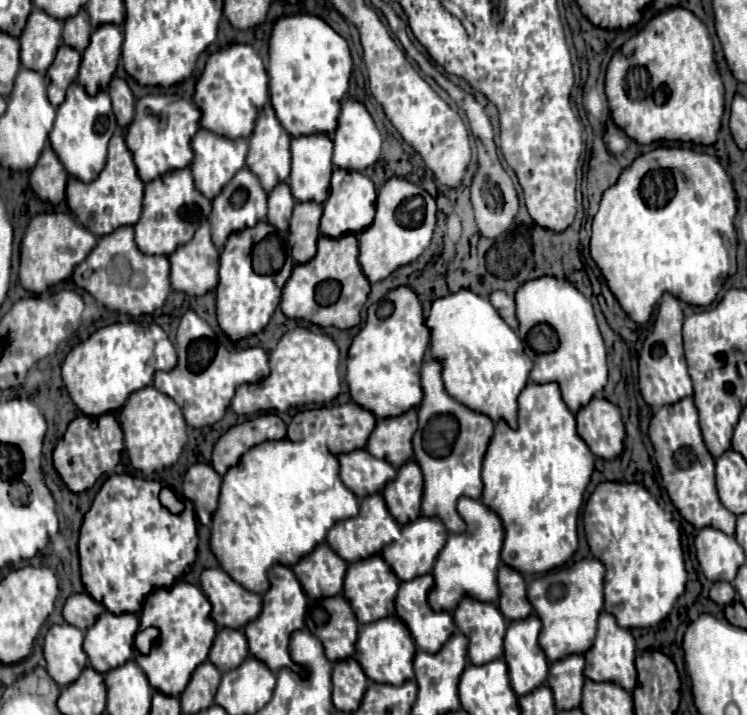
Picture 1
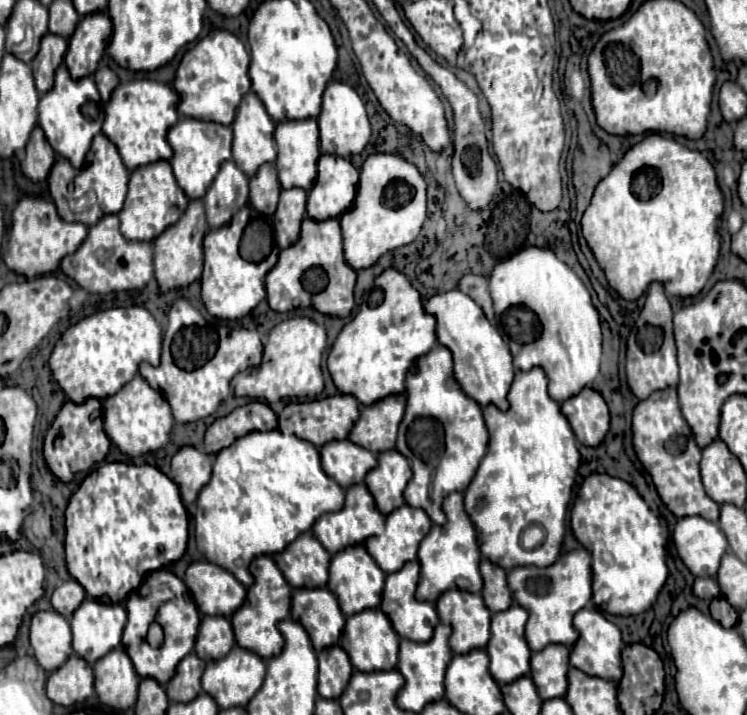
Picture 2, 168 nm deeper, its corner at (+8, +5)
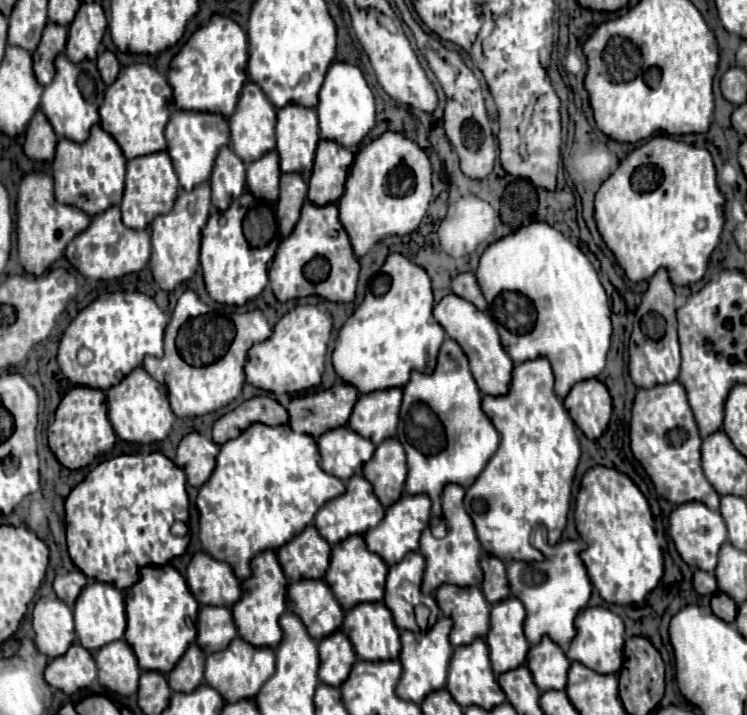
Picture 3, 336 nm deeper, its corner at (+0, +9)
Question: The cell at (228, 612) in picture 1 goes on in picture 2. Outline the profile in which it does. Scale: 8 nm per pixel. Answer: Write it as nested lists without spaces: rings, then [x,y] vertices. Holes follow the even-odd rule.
[[[208,561],[192,563],[184,583],[190,587],[190,593],[204,615],[230,617],[246,599],[246,587],[242,587],[226,569]]]

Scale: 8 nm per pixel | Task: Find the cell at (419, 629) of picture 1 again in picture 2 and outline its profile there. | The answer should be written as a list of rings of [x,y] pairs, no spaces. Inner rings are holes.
[[[418,561],[406,563],[406,567],[402,567],[402,571],[388,575],[380,607],[382,607],[382,611],[386,611],[388,619],[392,621],[394,631],[398,631],[400,637],[410,639],[410,641],[430,641],[434,635],[434,627],[440,623],[440,619],[438,619],[434,603],[418,601],[414,597],[416,585],[418,585],[418,575],[420,575],[420,563]]]

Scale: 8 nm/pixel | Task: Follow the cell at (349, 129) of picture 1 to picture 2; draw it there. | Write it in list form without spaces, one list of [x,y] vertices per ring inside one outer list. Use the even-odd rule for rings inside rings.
[[[330,81],[326,87],[326,95],[322,97],[322,111],[318,115],[320,127],[320,151],[338,157],[352,157],[360,155],[370,141],[370,123],[366,117],[366,109],[358,93],[340,81]]]

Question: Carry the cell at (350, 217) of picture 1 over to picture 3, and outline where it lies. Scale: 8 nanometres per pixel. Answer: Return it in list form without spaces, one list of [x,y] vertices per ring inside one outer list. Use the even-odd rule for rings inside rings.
[[[320,139],[314,169],[308,179],[308,201],[314,205],[334,203],[342,197],[346,175],[354,155],[334,141]]]

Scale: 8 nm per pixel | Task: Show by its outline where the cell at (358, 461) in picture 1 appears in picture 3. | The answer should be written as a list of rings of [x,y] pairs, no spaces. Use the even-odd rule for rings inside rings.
[[[350,427],[330,429],[322,433],[316,443],[320,451],[320,467],[342,481],[358,473],[362,463],[374,453],[374,443],[356,431],[350,431]]]

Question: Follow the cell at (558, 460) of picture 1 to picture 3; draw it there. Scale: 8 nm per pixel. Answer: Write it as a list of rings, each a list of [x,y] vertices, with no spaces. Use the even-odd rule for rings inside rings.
[[[538,357],[514,365],[506,395],[482,397],[482,411],[500,433],[500,447],[476,483],[466,489],[464,507],[474,521],[484,551],[502,561],[542,561],[544,555],[530,545],[532,529],[544,525],[548,529],[548,543],[554,545],[566,527],[580,443],[570,415],[566,415],[552,387],[550,363]]]

